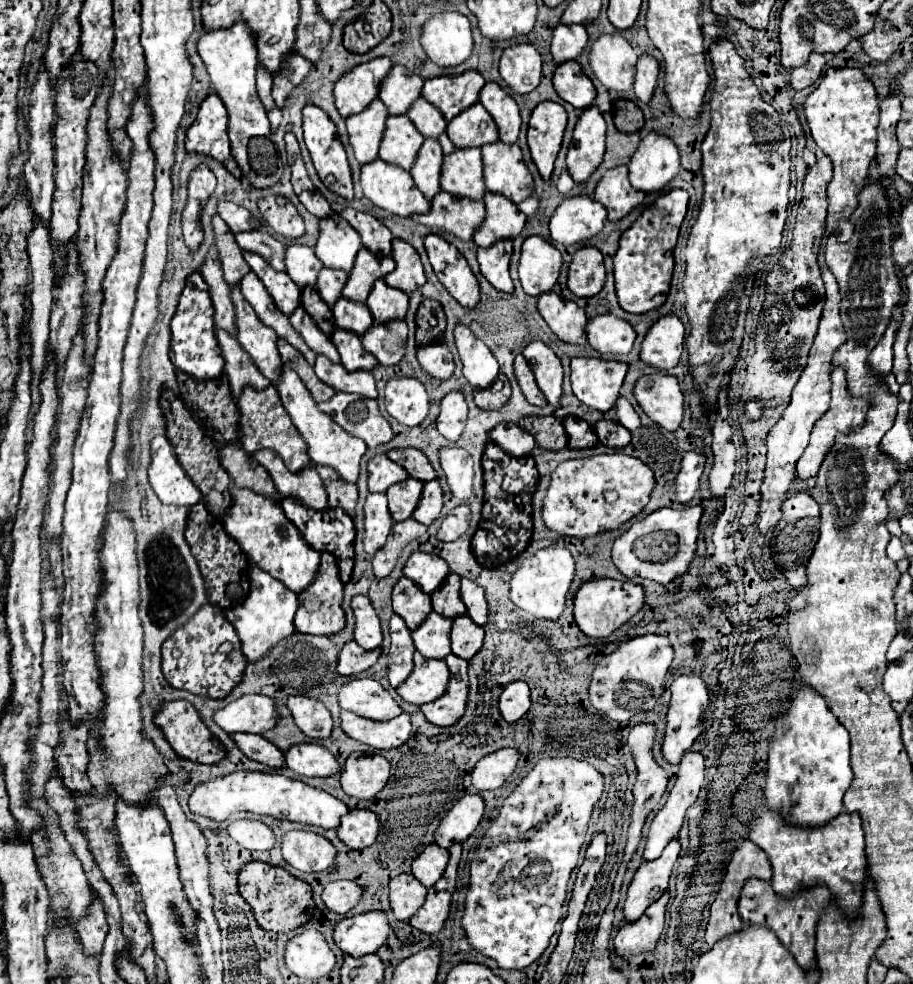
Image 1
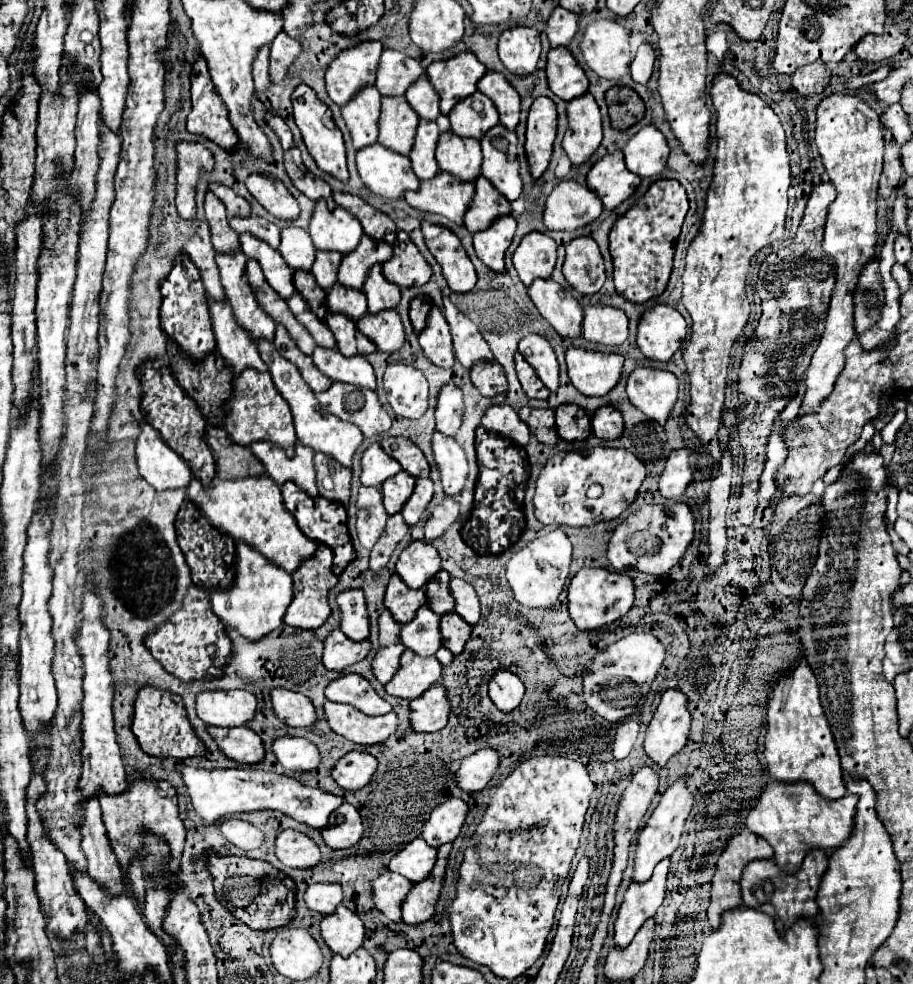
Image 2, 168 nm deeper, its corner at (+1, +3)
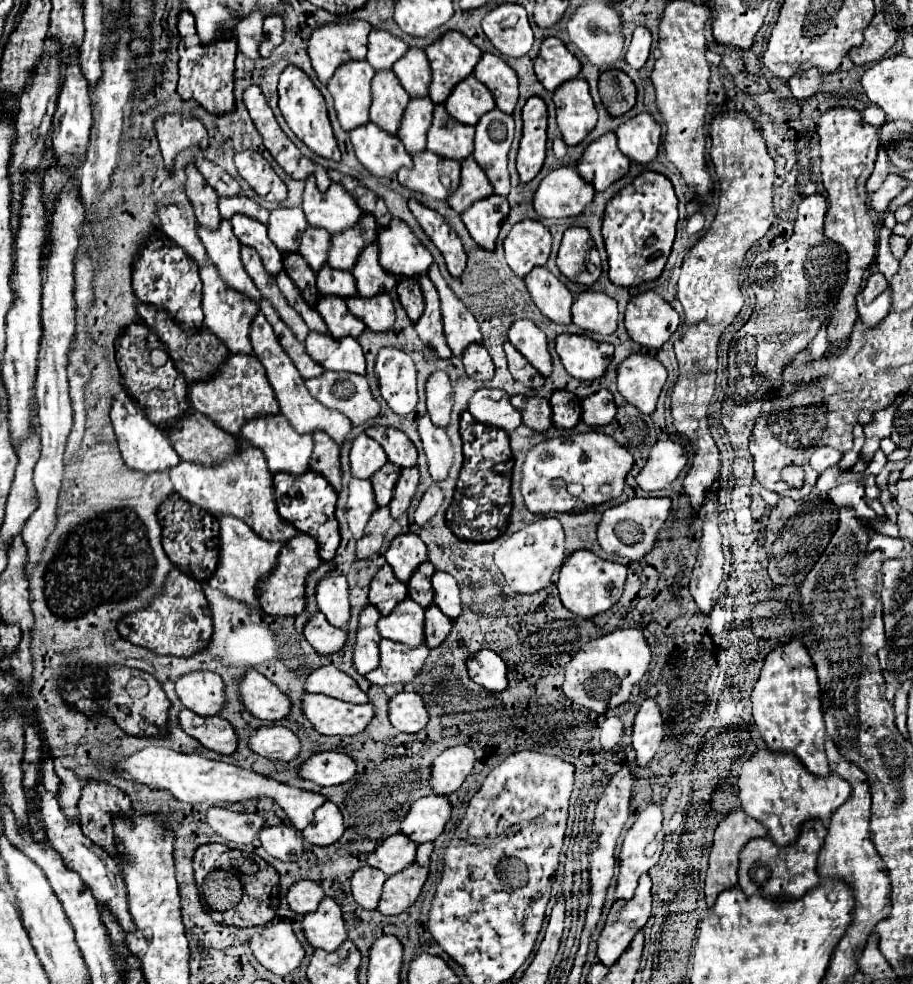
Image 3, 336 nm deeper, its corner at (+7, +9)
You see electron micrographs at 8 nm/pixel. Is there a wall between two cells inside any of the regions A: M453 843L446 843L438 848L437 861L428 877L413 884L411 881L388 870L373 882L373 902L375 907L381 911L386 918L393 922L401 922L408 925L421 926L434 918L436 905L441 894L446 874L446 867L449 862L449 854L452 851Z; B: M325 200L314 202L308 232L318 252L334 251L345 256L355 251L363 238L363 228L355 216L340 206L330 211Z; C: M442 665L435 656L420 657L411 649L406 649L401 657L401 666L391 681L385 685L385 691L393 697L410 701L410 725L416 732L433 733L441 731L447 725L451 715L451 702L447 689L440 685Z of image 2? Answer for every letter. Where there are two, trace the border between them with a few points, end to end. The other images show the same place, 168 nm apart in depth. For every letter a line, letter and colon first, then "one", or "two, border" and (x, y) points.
A: two, border (413, 884), (401, 906), (402, 920)
B: one
C: two, border (438, 683), (431, 685), (410, 702)

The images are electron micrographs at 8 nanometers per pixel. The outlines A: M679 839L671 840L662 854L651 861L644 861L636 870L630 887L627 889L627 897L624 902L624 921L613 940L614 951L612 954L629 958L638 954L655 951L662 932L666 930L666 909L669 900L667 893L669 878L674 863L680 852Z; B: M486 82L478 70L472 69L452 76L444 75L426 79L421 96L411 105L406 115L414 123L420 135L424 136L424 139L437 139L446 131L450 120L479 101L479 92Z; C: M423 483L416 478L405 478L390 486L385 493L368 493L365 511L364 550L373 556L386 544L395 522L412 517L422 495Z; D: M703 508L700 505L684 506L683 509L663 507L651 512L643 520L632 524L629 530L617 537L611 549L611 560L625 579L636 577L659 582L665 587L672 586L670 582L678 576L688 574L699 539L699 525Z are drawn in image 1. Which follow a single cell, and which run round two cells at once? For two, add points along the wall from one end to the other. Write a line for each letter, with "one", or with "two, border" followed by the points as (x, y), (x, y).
A: two, border (666, 893), (654, 901), (638, 919), (623, 923)
B: two, border (421, 96), (427, 99), (443, 115), (447, 122)
C: two, border (385, 492), (389, 514), (395, 521)
D: one

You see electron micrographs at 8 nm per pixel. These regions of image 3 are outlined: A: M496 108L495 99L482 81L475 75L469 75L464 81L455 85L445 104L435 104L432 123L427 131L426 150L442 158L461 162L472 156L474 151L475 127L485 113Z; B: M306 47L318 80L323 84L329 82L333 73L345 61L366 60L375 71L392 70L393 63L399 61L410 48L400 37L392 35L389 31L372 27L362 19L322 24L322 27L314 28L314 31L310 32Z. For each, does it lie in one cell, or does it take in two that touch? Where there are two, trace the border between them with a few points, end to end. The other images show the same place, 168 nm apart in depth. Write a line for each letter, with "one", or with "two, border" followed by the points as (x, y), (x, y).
A: two, border (445, 104), (446, 110), (454, 118), (473, 126)
B: two, border (372, 27), (367, 35), (366, 59)

